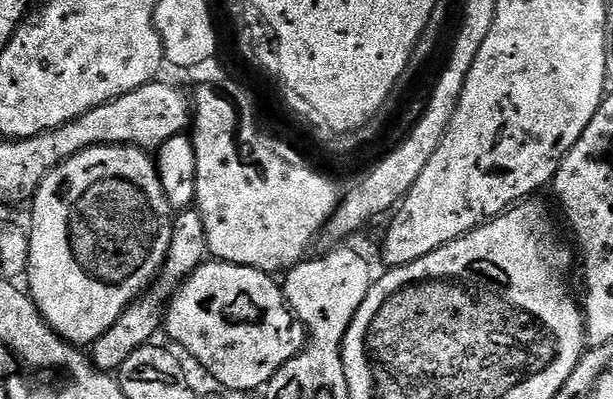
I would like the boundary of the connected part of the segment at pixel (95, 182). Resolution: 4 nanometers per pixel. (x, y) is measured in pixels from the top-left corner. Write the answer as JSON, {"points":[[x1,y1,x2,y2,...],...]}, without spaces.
{"points":[[93,145,76,155,72,155,67,161,62,161,46,176,44,183,40,183,37,193,32,198,34,214,30,217,30,225,28,224,30,235,28,292,34,301,34,306,38,308,40,315,45,319,53,333,60,335,69,345,75,347,93,346,95,341,102,338,104,331,108,331,108,327,112,327,112,323,116,323,116,319,120,319,122,312,149,290,158,274,162,272,166,263,166,256,170,254,170,240,172,239,174,222,169,216,167,218,158,217,158,205,165,206,166,204,167,199,164,195,164,187,160,183,155,158,147,150,138,149,134,145]]}

